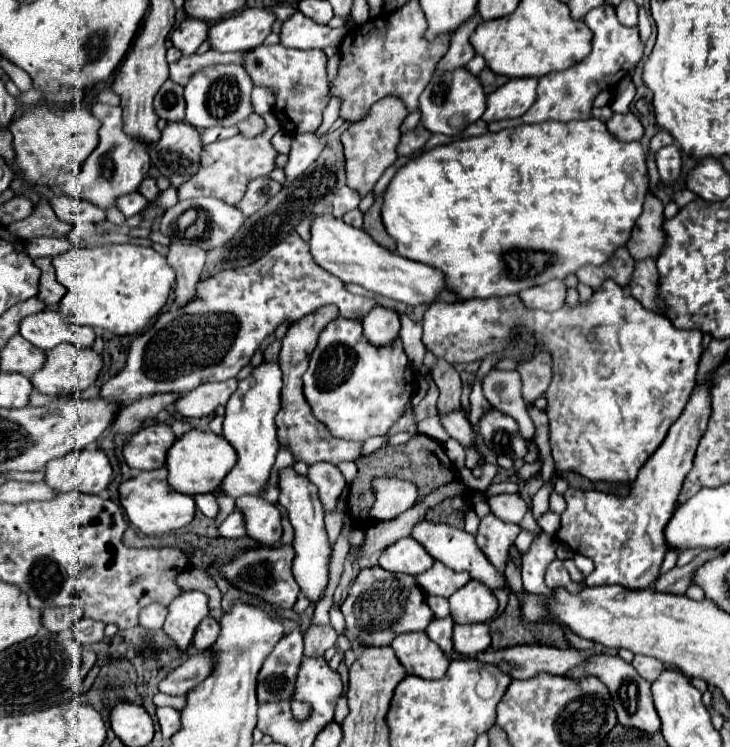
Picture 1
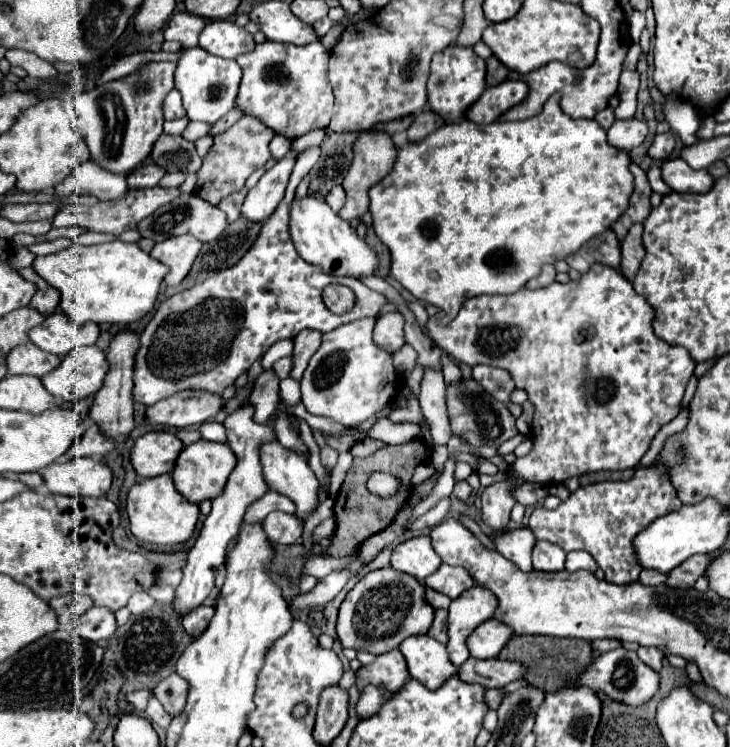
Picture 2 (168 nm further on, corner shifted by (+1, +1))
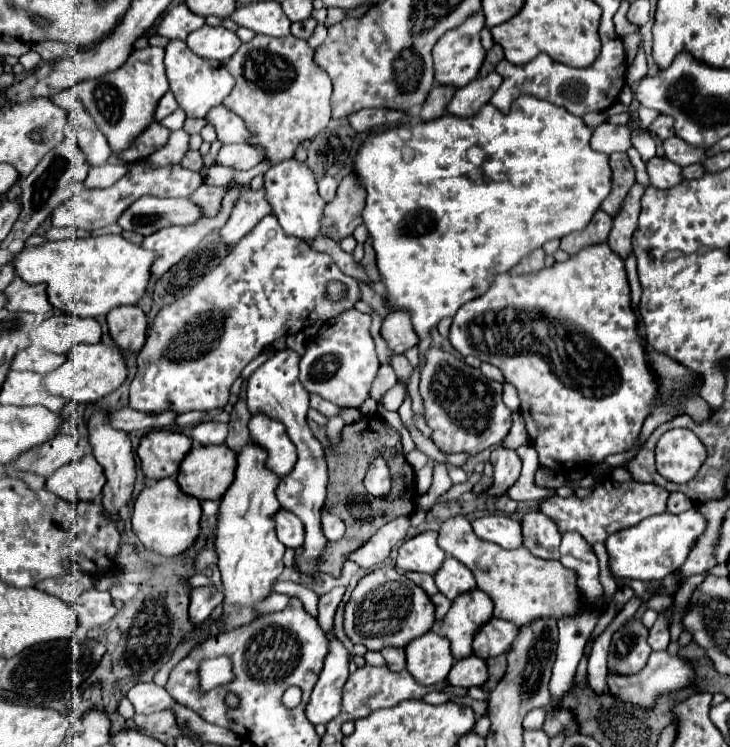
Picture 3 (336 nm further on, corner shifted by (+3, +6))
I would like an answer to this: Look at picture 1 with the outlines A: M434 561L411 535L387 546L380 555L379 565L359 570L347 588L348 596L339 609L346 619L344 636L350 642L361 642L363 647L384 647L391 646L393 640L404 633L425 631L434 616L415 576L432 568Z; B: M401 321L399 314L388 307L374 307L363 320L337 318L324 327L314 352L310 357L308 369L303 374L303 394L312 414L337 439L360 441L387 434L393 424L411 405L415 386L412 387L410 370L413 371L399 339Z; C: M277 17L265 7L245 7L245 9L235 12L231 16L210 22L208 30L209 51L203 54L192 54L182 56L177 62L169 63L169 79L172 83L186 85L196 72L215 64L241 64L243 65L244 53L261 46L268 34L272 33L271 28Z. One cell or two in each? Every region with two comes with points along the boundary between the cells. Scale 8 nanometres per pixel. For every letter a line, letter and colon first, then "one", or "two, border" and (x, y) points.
A: two, border (379, 565), (389, 571), (404, 572), (414, 576)
B: two, border (361, 320), (363, 334), (372, 343), (378, 345), (391, 344), (398, 339)
C: two, border (209, 50), (227, 52), (244, 52)

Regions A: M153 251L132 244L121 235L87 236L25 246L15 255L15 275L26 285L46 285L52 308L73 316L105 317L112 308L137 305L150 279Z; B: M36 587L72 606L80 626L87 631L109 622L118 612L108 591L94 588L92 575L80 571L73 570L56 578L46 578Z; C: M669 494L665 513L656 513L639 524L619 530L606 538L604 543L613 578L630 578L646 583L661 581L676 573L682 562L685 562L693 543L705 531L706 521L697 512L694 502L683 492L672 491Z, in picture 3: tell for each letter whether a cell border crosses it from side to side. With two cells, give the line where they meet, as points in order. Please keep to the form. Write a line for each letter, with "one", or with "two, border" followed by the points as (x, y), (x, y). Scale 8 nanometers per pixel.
A: one
B: two, border (93, 587), (89, 586), (85, 589), (76, 598), (73, 606)
C: two, border (694, 506), (679, 513), (666, 511)

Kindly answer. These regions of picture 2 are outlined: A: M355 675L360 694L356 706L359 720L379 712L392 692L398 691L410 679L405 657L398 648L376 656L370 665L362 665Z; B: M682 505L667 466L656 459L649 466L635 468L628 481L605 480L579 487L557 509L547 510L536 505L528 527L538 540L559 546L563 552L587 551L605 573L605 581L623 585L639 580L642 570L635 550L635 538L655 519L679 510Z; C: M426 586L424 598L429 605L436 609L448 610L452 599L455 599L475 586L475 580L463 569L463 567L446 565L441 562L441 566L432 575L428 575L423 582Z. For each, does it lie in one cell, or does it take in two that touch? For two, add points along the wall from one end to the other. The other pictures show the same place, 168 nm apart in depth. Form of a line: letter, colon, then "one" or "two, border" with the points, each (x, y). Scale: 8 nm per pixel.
A: two, border (391, 692), (377, 686), (368, 685), (360, 694)
B: one
C: two, border (426, 588), (429, 587), (437, 590), (446, 594), (451, 599)

